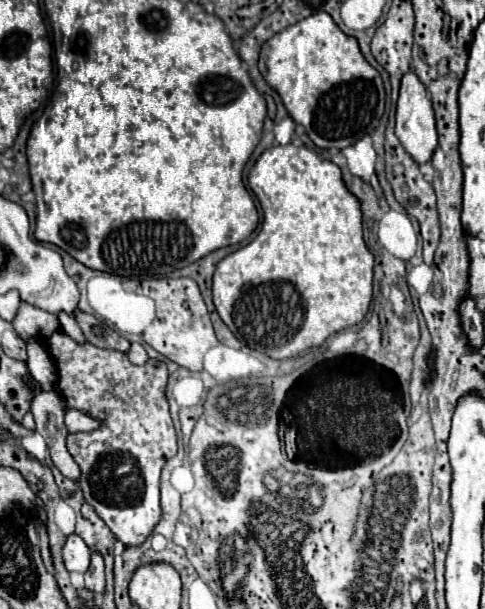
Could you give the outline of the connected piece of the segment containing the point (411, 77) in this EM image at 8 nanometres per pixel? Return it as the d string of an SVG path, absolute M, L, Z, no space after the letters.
M410 69L400 83L400 95L398 95L398 105L396 105L396 137L400 139L402 147L414 157L418 163L430 161L436 145L438 145L438 133L436 133L436 117L432 109L430 95L424 87L424 83L418 79L418 75Z

